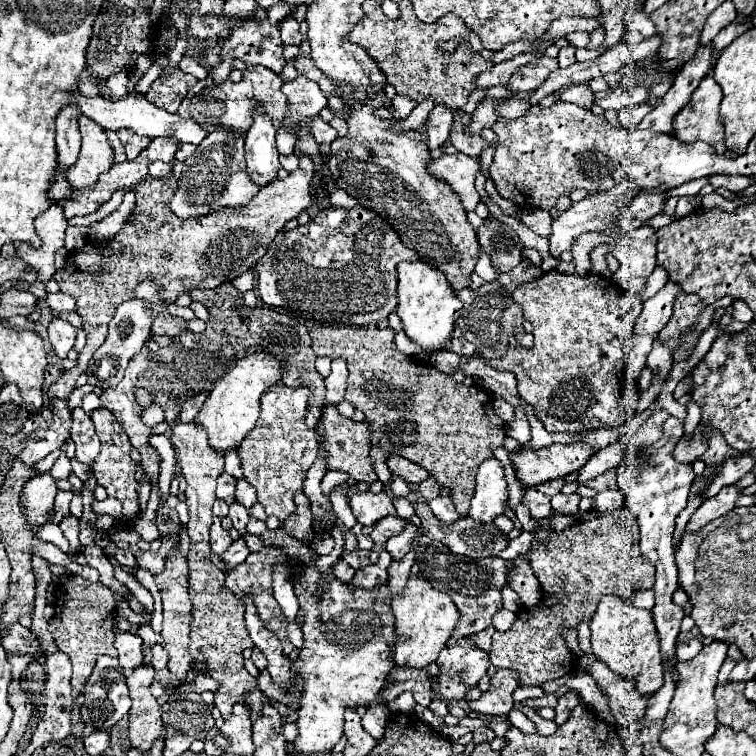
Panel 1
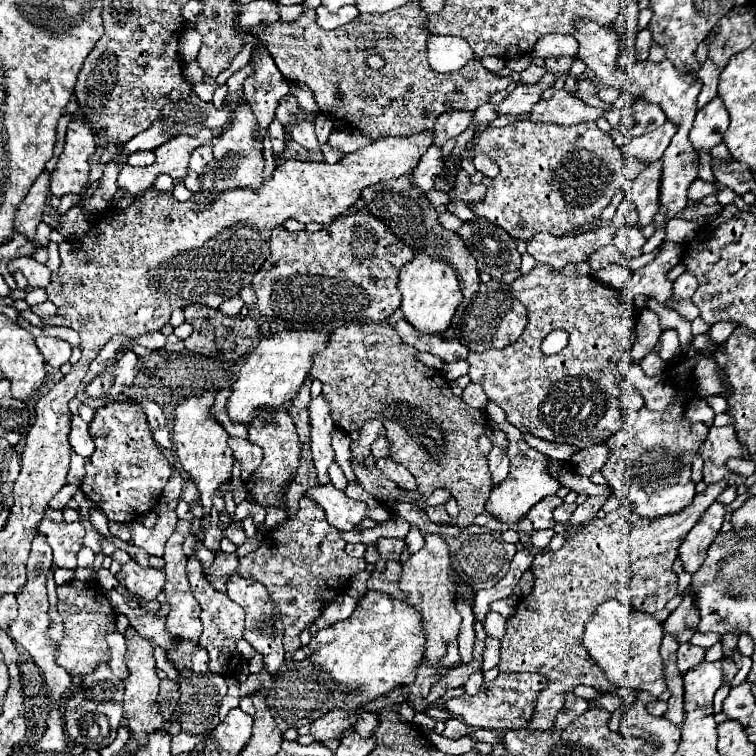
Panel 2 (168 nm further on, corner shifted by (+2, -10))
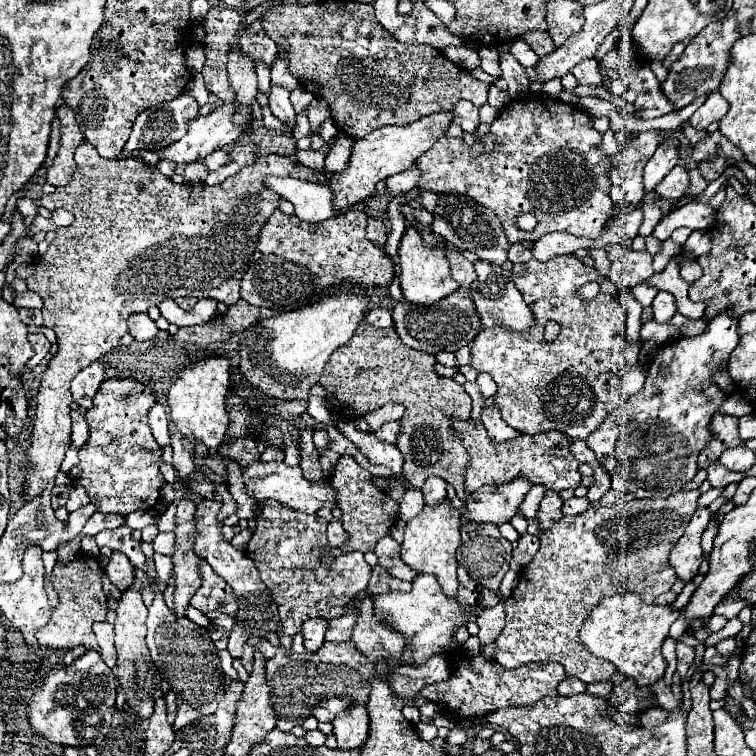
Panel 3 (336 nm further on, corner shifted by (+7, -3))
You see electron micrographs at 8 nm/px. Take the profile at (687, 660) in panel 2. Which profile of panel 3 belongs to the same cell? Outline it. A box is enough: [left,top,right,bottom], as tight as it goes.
[676,639,694,677]

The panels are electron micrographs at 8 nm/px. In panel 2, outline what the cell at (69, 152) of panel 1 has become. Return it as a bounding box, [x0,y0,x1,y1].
[15,172,51,240]

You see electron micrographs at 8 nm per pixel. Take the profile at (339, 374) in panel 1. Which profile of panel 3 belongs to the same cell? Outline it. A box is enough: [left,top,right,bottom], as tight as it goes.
[246,499,372,637]

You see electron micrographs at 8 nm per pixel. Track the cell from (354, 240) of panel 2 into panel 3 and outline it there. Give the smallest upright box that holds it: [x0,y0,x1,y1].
[242,209,394,313]

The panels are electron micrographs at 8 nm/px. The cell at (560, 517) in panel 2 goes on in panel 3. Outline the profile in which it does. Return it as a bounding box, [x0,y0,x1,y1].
[562,497,590,515]

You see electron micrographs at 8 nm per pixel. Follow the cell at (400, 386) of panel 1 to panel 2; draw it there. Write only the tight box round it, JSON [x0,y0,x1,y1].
[311,324,491,526]

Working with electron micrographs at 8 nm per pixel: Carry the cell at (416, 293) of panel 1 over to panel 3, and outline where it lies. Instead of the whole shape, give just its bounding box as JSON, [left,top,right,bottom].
[398,227,458,305]

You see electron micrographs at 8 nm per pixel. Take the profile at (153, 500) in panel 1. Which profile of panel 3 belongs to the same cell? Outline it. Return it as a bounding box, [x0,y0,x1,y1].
[152,533,174,555]

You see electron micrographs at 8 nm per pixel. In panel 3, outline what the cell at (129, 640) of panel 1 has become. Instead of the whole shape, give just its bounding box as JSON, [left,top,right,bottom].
[94,623,116,667]

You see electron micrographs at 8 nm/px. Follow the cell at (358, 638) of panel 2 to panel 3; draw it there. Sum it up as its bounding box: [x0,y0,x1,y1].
[374,575,472,665]

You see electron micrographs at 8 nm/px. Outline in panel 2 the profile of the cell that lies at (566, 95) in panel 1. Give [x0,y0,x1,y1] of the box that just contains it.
[579,80,611,110]

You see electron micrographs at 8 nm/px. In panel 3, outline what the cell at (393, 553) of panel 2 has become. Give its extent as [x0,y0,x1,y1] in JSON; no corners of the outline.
[374,537,416,581]

